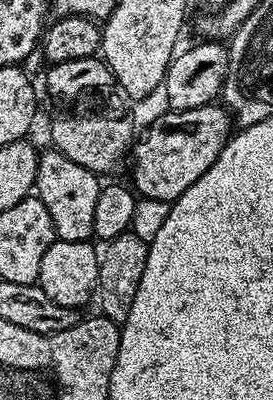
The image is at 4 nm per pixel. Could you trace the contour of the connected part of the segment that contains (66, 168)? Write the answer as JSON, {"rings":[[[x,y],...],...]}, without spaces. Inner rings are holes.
{"rings":[[[45,148],[40,153],[38,175],[36,176],[35,196],[50,211],[50,219],[56,228],[56,236],[62,241],[92,241],[94,234],[94,207],[98,204],[98,195],[102,181],[97,174],[86,167],[78,167],[74,159],[66,159],[58,150]]]}

